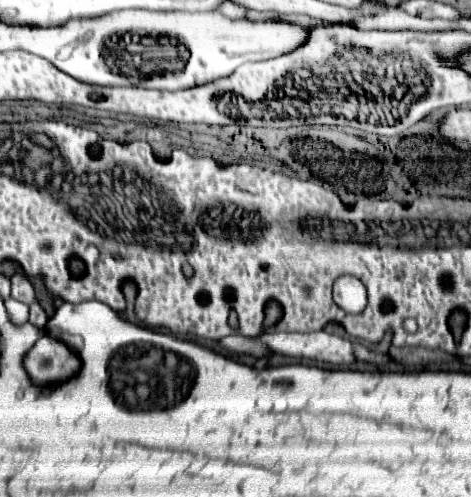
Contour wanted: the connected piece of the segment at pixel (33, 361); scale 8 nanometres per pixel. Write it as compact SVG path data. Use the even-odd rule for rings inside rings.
M40 340L24 358L24 368L38 386L60 384L80 370L80 358L58 340Z

